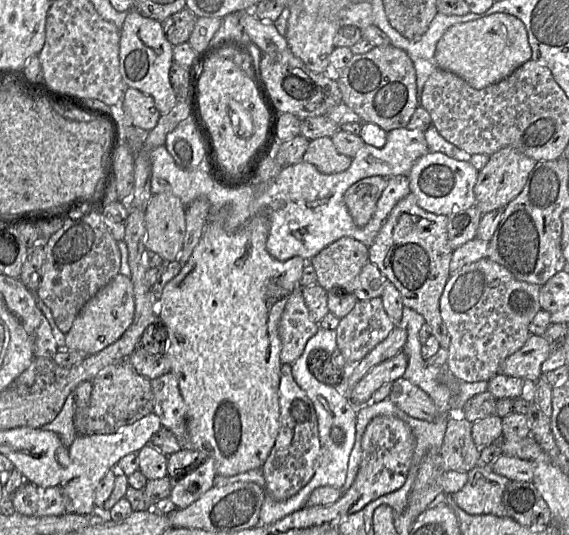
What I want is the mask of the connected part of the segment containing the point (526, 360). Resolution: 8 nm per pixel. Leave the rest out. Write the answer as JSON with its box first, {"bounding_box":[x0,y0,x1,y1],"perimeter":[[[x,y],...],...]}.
{"bounding_box":[498,334,551,386],"perimeter":[[[531,334],[518,351],[502,362],[498,374],[521,378],[530,386],[542,376],[542,363],[551,353],[544,336]]]}

